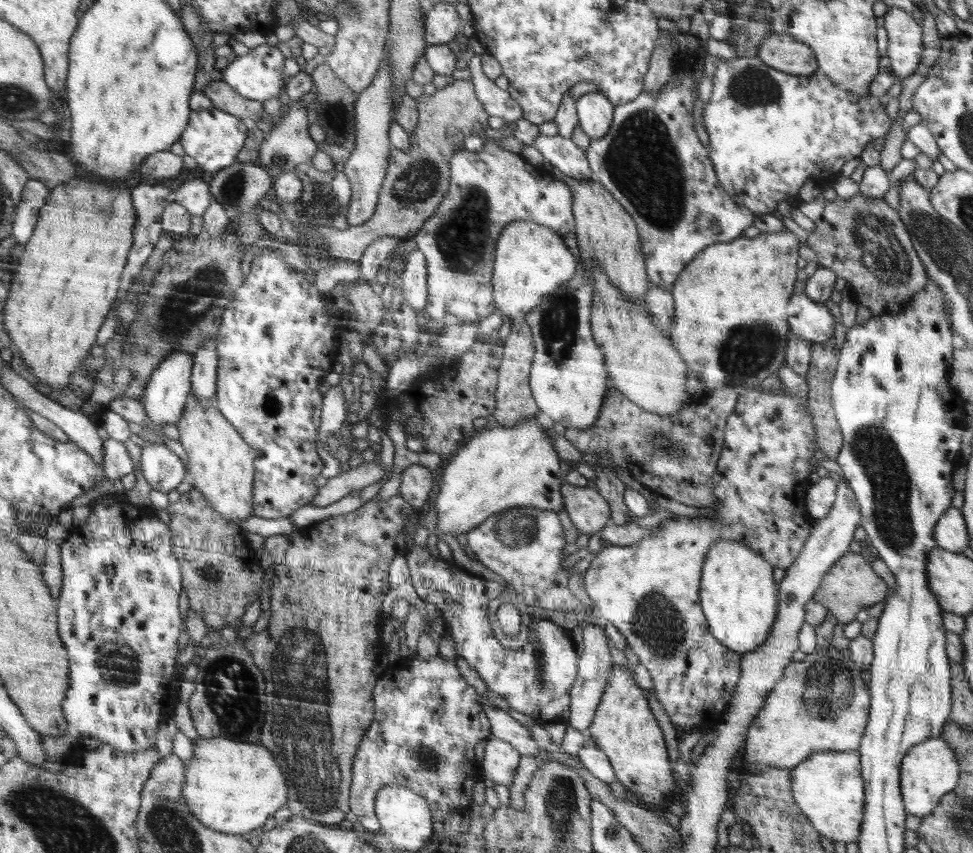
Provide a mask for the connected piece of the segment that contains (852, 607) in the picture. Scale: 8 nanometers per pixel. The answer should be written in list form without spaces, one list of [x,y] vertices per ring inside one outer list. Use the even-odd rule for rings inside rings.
[[[847,553],[841,561],[834,564],[828,574],[824,574],[820,589],[813,596],[812,600],[822,604],[840,624],[846,625],[855,620],[861,609],[874,606],[877,602],[886,598],[889,589],[884,580],[880,578],[872,568],[870,563],[866,562],[864,556],[860,553]]]

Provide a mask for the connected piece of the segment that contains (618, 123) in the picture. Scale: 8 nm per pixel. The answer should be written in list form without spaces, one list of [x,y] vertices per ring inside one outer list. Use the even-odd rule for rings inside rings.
[[[695,50],[692,54],[676,53],[674,74],[664,85],[658,96],[644,91],[635,101],[613,108],[613,121],[604,138],[591,140],[590,148],[585,150],[591,168],[591,178],[609,190],[614,199],[634,218],[641,235],[641,245],[648,268],[649,281],[671,292],[675,282],[684,272],[685,266],[707,246],[734,241],[742,232],[752,226],[754,216],[748,207],[737,203],[723,189],[720,179],[708,158],[708,151],[698,140],[696,130],[692,128],[692,108],[694,108],[694,86],[692,76],[693,62],[701,54]],[[696,218],[709,220],[710,227],[699,229]]]

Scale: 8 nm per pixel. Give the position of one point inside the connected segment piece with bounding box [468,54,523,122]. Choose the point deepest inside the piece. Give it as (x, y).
(496, 102)

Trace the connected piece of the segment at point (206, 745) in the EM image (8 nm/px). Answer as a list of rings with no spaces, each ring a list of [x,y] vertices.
[[[224,737],[198,738],[193,745],[194,756],[187,762],[183,793],[189,809],[206,827],[225,834],[242,835],[242,832],[254,832],[254,828],[260,829],[272,814],[287,804],[289,789],[284,771],[280,769],[272,751],[265,746]]]

